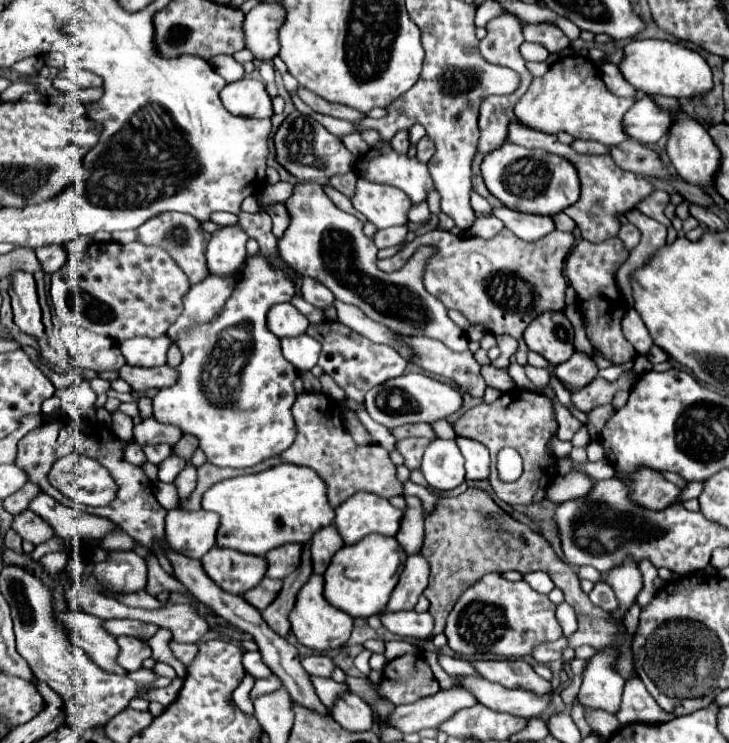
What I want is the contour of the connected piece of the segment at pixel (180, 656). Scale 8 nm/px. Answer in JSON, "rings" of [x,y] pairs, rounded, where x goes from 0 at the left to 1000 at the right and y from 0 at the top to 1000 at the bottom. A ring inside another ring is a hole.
{"rings":[[[235,861],[235,864],[232,864],[232,869],[235,869],[235,875],[237,875],[237,883],[240,883],[243,888],[248,888],[254,896],[257,896],[257,894],[262,894],[262,888],[267,886],[270,867],[246,867],[246,864]]]}

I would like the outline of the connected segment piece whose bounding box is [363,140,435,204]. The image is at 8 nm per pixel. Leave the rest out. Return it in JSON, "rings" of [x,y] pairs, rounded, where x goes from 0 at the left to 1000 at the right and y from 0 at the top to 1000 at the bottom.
{"rings":[[[525,188],[509,197],[509,202],[517,202],[517,210],[509,213],[501,223],[501,242],[553,256],[561,264],[564,275],[586,269],[586,261],[597,250],[583,218],[575,218],[561,207],[542,205],[539,197]]]}

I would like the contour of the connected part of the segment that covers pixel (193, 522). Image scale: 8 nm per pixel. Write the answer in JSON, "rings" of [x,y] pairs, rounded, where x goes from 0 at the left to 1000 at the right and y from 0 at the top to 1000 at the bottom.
{"rings":[[[235,686],[226,697],[226,721],[237,740],[276,751],[295,735],[300,692],[284,686]]]}

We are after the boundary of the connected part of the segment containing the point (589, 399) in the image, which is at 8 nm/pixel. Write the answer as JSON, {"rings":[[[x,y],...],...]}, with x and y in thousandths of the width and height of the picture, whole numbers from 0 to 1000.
{"rings":[[[852,506],[846,514],[835,517],[827,509],[816,509],[811,517],[805,517],[802,522],[794,522],[783,530],[783,541],[789,544],[791,552],[797,555],[811,555],[813,549],[824,546],[824,544],[838,544],[841,530],[846,525],[863,525],[868,517],[868,506]]]}

